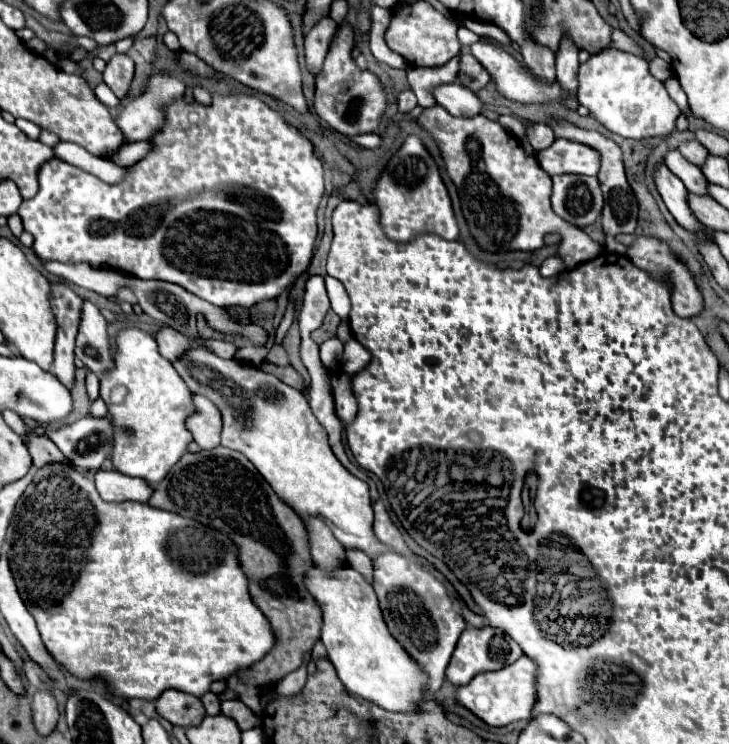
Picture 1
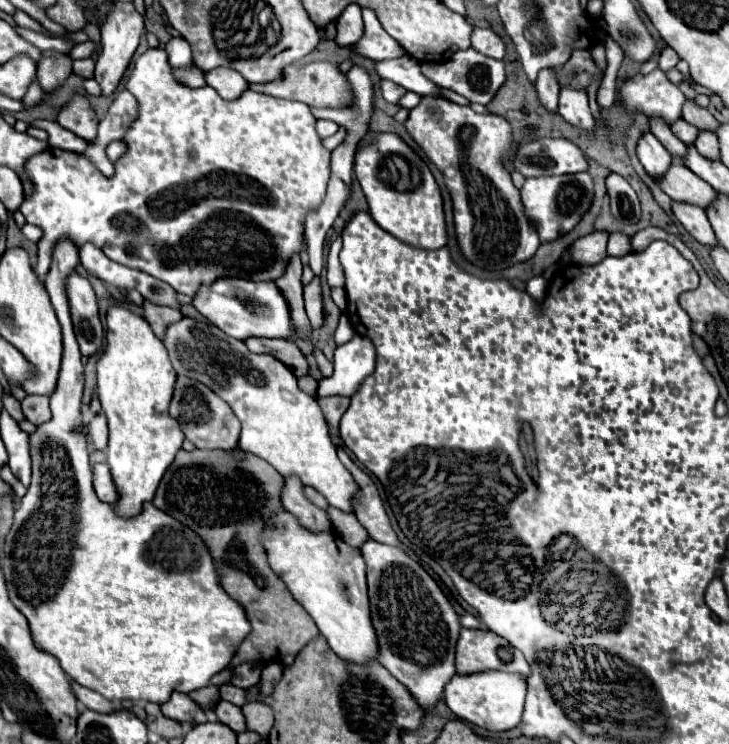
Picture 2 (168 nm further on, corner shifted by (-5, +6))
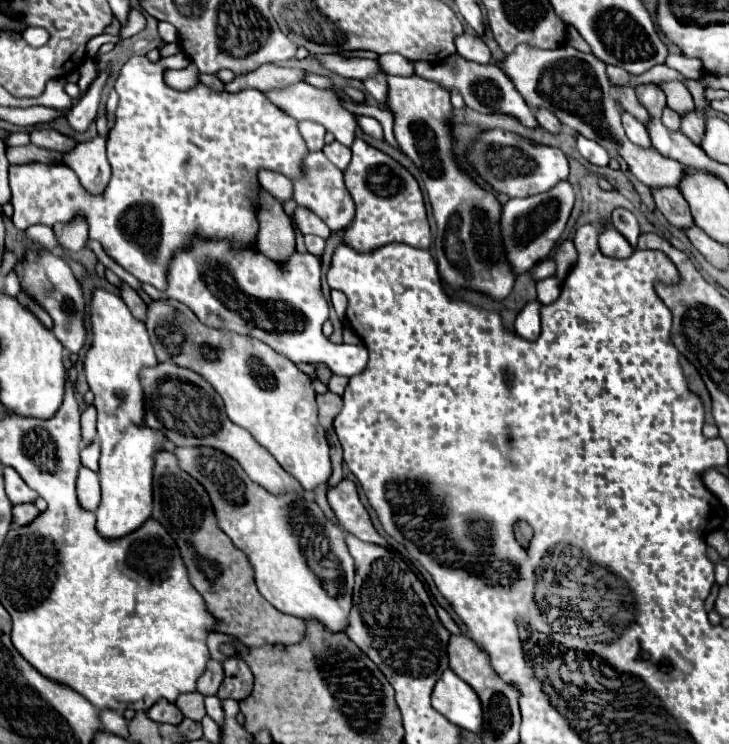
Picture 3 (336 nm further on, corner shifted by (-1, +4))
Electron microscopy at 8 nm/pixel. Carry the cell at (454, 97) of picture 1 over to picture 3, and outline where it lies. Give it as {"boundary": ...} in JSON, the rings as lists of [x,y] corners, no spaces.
{"boundary":[[[320,55],[318,57],[320,63],[342,75],[342,77],[352,77],[352,79],[368,79],[368,77],[374,77],[376,73],[380,75],[386,75],[378,63],[378,59],[362,59],[362,57],[342,57],[342,55]]]}

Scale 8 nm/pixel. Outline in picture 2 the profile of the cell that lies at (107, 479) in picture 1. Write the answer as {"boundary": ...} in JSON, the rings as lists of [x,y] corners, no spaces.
{"boundary":[[[104,463],[92,465],[92,475],[94,475],[94,491],[96,491],[98,499],[104,503],[116,503],[118,493],[114,491],[114,483],[112,483],[108,465],[104,465]]]}

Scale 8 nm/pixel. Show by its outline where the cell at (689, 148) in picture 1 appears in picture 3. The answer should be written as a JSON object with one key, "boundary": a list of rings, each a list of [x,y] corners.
{"boundary":[[[664,109],[664,113],[662,113],[662,123],[668,127],[668,129],[672,129],[672,131],[680,131],[680,115],[678,113],[674,113],[672,109]]]}

